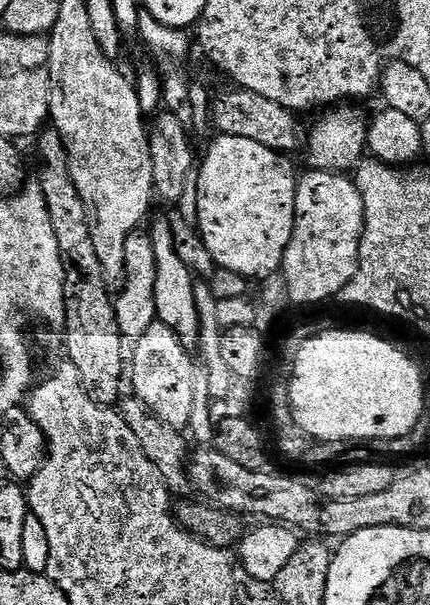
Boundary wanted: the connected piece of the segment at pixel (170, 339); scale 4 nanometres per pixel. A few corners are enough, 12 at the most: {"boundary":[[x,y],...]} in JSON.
{"boundary":[[155,321],[134,343],[138,398],[185,431],[195,359]]}

